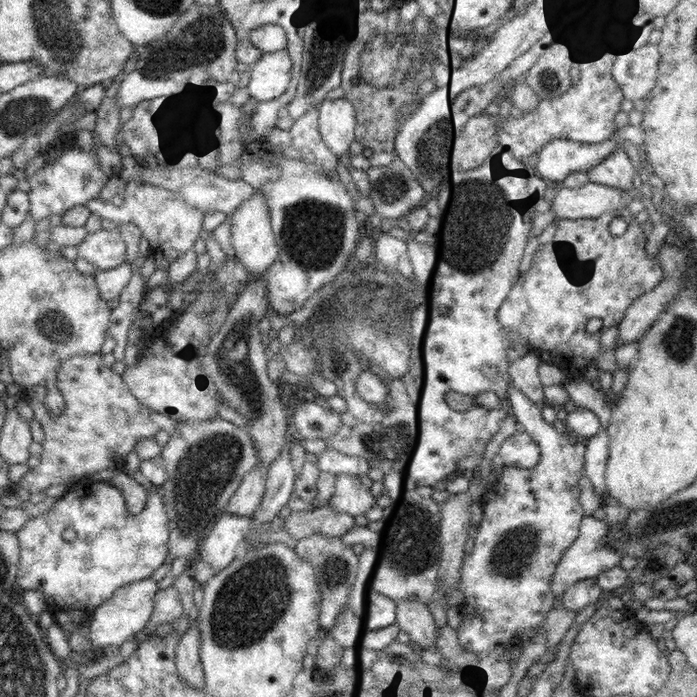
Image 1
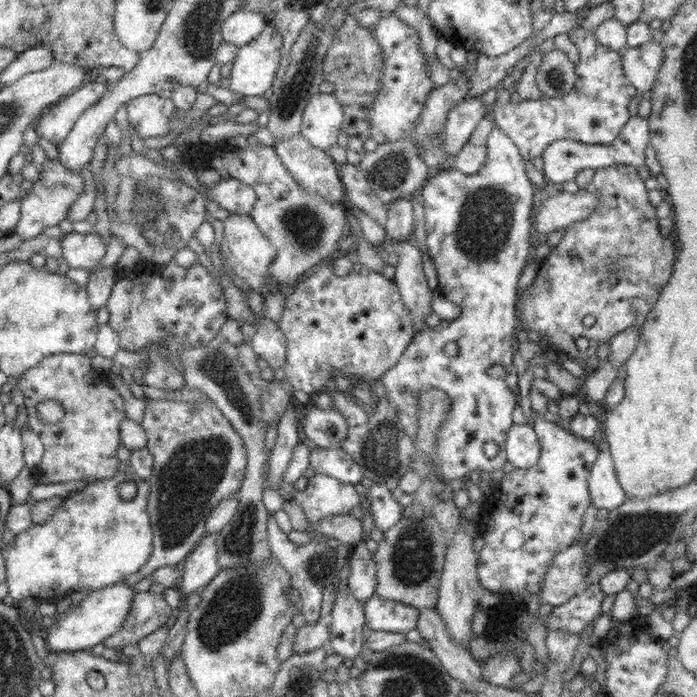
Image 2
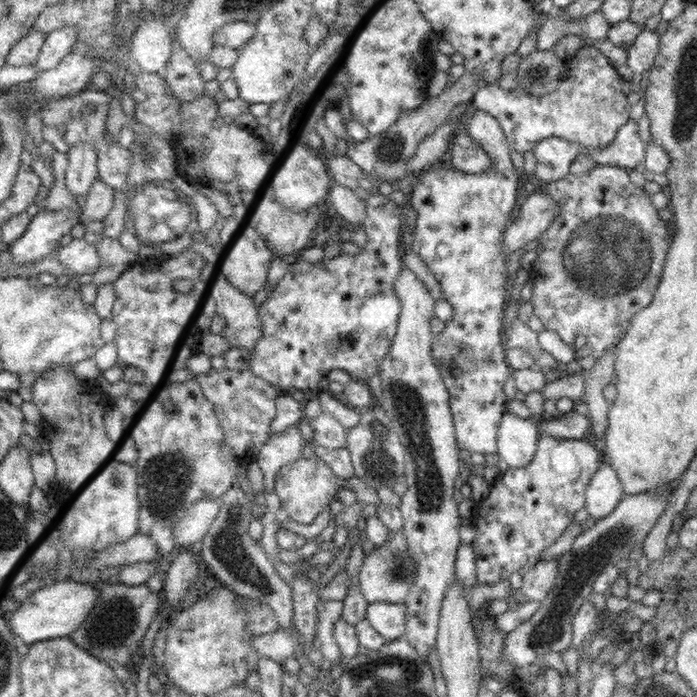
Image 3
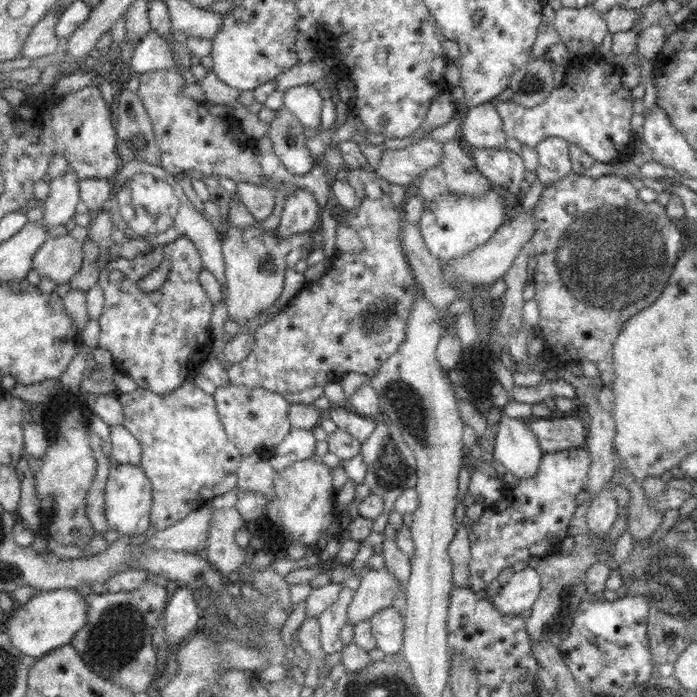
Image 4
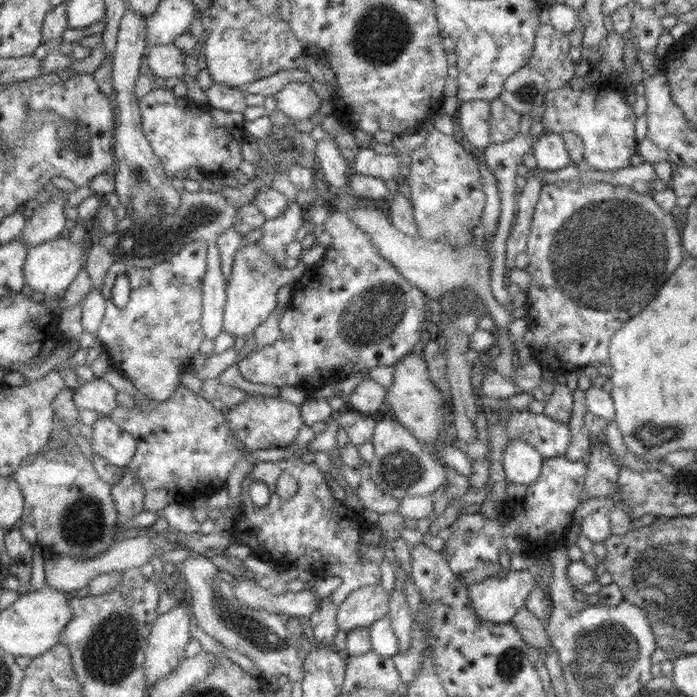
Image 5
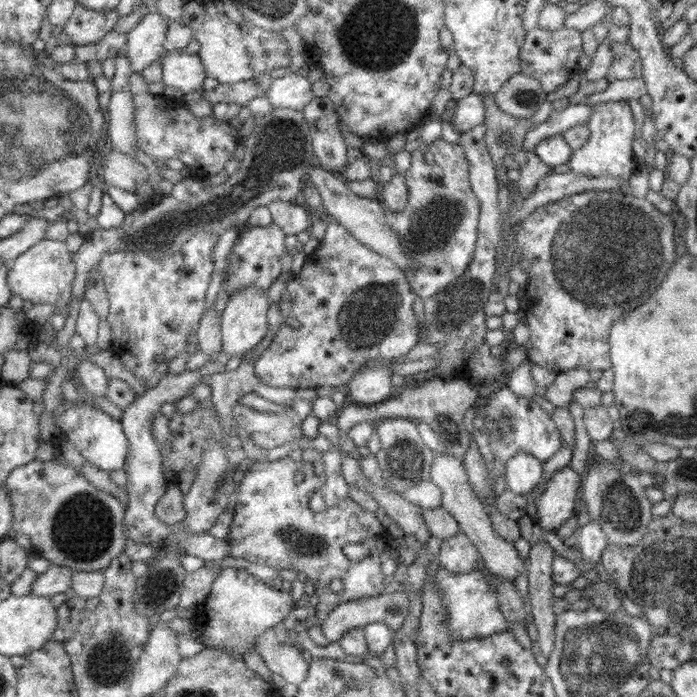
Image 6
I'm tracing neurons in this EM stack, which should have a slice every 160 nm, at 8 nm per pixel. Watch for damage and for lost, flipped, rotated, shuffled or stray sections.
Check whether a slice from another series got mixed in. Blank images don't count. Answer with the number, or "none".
none

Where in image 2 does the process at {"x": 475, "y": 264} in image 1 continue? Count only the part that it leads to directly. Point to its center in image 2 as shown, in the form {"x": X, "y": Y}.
{"x": 479, "y": 228}

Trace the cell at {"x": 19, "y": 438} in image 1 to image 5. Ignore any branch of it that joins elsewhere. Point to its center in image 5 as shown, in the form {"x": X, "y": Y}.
{"x": 5, "y": 502}

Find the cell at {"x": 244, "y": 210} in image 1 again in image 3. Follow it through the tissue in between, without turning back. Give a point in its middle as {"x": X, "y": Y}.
{"x": 241, "y": 256}

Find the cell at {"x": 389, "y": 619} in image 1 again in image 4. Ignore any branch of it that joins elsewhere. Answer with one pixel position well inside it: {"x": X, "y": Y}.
{"x": 387, "y": 625}

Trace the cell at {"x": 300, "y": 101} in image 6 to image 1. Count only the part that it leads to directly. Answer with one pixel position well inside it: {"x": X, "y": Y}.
{"x": 337, "y": 119}

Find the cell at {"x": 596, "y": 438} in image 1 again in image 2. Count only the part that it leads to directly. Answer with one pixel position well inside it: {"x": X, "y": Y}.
{"x": 605, "y": 494}

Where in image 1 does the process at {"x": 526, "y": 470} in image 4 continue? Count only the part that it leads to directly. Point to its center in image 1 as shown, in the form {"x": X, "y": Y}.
{"x": 519, "y": 450}

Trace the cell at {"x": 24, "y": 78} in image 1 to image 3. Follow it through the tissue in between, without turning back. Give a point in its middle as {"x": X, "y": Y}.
{"x": 58, "y": 45}

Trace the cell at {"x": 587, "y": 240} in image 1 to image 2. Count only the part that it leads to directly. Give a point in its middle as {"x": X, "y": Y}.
{"x": 605, "y": 275}

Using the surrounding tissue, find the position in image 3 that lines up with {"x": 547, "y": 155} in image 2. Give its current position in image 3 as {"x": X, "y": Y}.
{"x": 541, "y": 151}

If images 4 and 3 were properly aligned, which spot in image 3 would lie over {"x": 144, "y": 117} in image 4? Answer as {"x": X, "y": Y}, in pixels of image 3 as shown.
{"x": 154, "y": 123}

